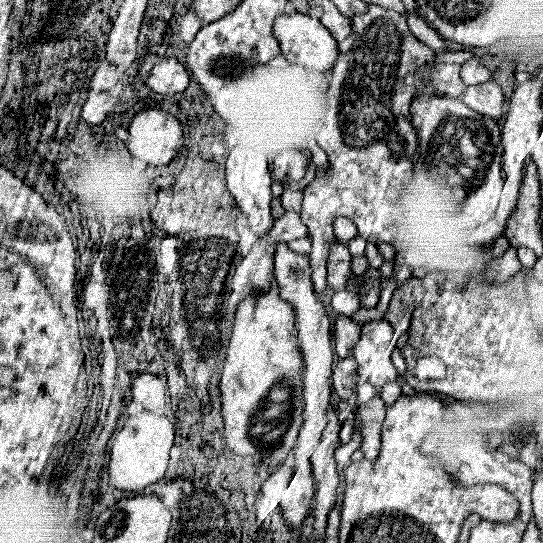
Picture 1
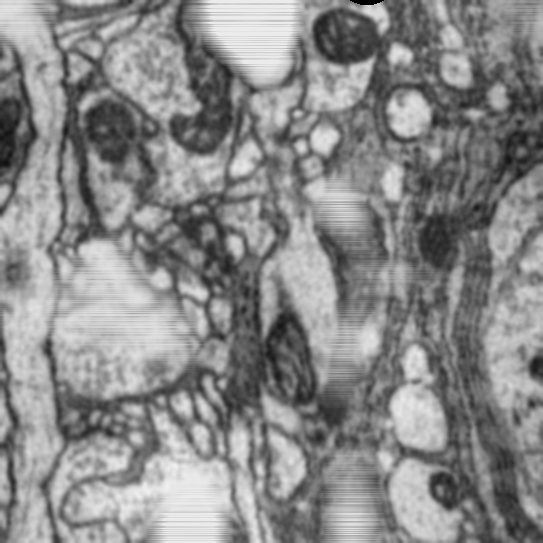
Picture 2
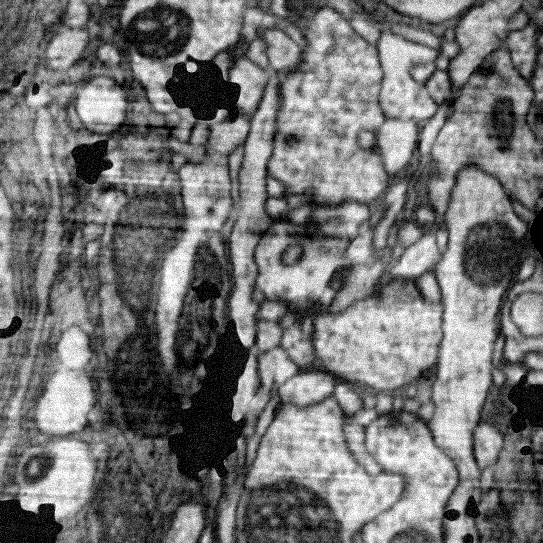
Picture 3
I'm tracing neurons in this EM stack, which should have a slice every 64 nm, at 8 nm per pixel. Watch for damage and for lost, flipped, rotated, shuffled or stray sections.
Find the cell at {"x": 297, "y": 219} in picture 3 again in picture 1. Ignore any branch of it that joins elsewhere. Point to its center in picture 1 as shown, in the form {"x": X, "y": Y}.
{"x": 358, "y": 247}

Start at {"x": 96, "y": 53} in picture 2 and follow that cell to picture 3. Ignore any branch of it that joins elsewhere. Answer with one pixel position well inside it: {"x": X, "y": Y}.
{"x": 423, "y": 72}

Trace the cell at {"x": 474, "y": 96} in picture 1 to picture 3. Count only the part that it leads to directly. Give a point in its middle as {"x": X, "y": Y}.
{"x": 440, "y": 87}

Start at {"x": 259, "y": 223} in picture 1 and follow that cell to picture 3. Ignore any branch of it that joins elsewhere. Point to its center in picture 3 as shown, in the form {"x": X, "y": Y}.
{"x": 183, "y": 130}

